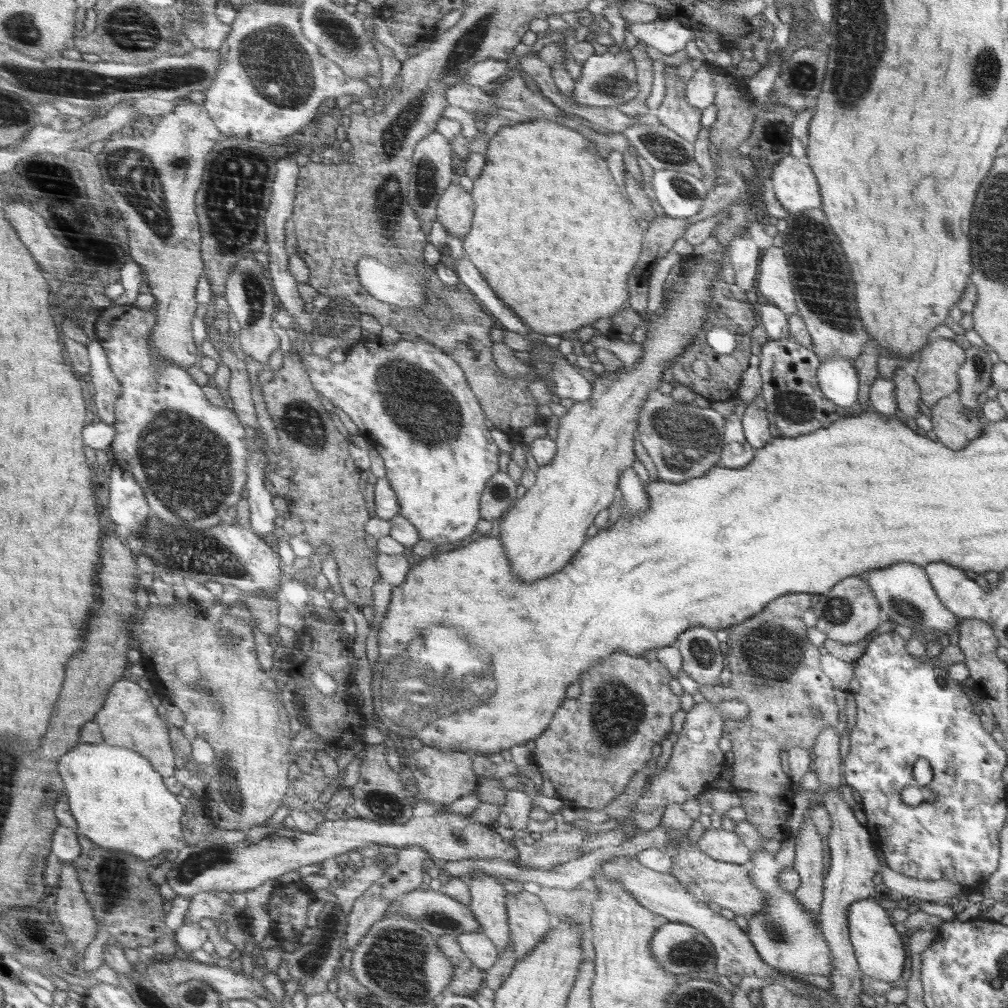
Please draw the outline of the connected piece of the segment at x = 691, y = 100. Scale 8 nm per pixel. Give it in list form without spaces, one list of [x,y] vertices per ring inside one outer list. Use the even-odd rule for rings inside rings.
[[[707,61],[695,70],[694,75],[685,84],[683,92],[687,104],[700,109],[708,108],[713,104],[716,94],[714,76],[713,66]]]

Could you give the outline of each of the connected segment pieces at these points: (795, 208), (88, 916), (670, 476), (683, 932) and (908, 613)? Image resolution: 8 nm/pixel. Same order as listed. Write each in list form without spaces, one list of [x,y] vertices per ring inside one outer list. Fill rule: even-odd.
[[[790,154],[778,162],[771,175],[775,198],[790,215],[822,206],[816,178],[806,160]]]
[[[64,864],[60,881],[62,884],[54,909],[69,936],[70,944],[84,958],[88,946],[96,940],[100,932],[97,915],[86,897],[77,867],[73,864]]]
[[[658,389],[650,392],[649,398],[642,406],[638,418],[638,441],[644,446],[648,456],[654,461],[661,481],[682,483],[705,476],[716,462],[721,460],[725,448],[724,418],[710,408],[698,408],[694,402],[684,403],[673,400],[670,394],[662,394]]]
[[[668,922],[654,936],[651,944],[654,960],[662,964],[670,974],[676,974],[681,978],[688,978],[707,976],[714,971],[716,965],[714,946],[706,938],[706,935],[696,930],[696,928],[683,923]]]
[[[899,562],[886,568],[869,570],[861,576],[869,583],[886,616],[900,626],[907,627],[914,633],[925,634],[927,637],[938,637],[940,634],[950,634],[957,625],[958,616],[938,598],[925,567],[912,562]]]

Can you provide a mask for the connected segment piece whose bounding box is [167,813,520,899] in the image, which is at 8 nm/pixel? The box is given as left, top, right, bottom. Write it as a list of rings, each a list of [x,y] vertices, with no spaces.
[[[437,813],[432,816],[412,817],[404,824],[382,824],[374,820],[368,820],[362,817],[354,819],[338,819],[336,821],[326,820],[320,823],[314,832],[302,832],[297,828],[288,828],[282,825],[278,833],[269,832],[269,834],[258,841],[248,845],[245,840],[236,841],[236,843],[226,844],[226,842],[199,842],[196,845],[187,845],[177,853],[177,859],[173,869],[167,876],[167,883],[180,897],[194,898],[200,892],[216,894],[220,892],[238,893],[247,892],[249,889],[256,889],[266,882],[282,877],[282,875],[293,873],[306,864],[322,863],[326,858],[334,858],[340,853],[347,853],[349,850],[356,850],[358,847],[369,844],[380,844],[387,850],[397,850],[410,845],[418,845],[430,854],[432,859],[438,860],[439,864],[446,861],[454,861],[472,858],[500,858],[504,860],[513,860],[519,856],[520,851],[508,843],[508,839],[502,838],[496,833],[492,825],[482,823],[472,823],[470,814],[459,815],[457,813]]]

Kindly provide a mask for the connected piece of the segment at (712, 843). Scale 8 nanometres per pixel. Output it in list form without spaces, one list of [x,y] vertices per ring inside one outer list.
[[[706,829],[698,840],[697,845],[702,851],[710,855],[710,858],[722,862],[734,862],[734,864],[748,864],[752,857],[752,851],[742,844],[735,831],[724,829]]]

